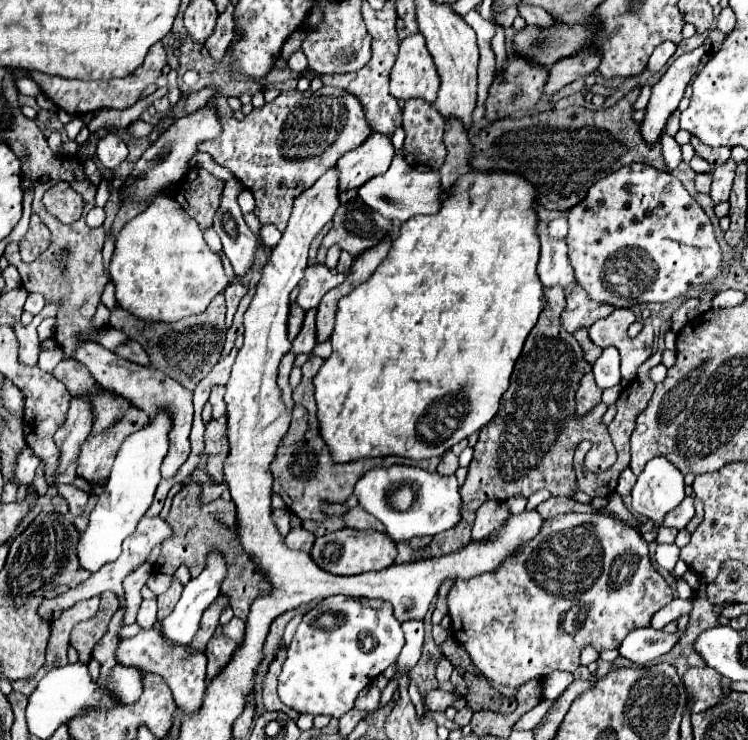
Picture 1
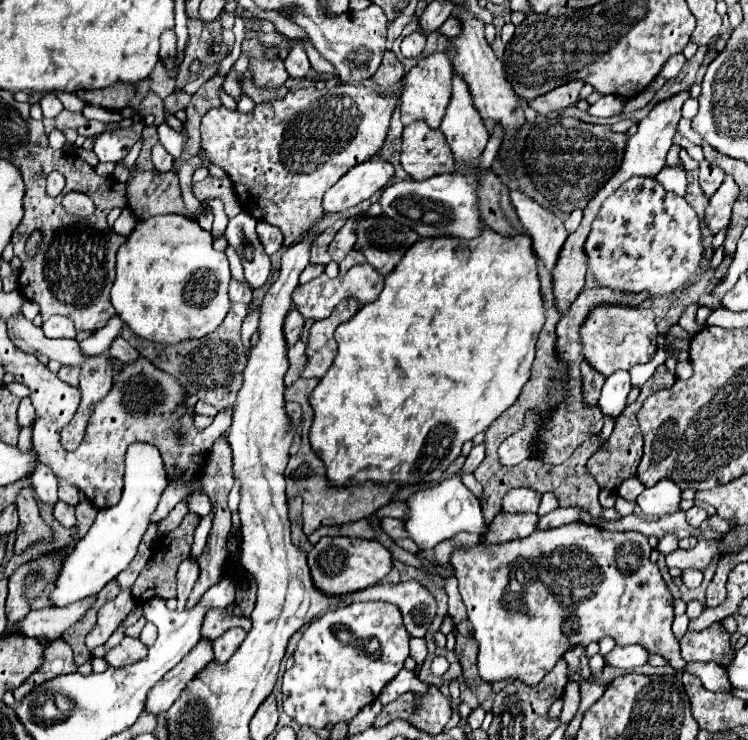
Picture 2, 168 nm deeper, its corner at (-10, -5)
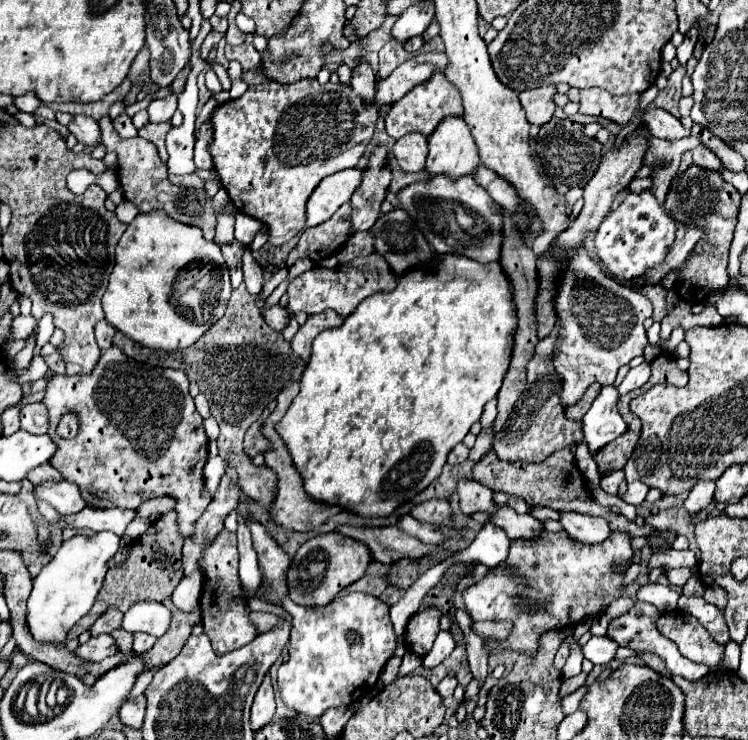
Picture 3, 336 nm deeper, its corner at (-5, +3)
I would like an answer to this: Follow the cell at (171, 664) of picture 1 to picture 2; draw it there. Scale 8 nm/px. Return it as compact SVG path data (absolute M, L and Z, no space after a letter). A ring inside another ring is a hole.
M124 636L118 646L114 646L112 650L106 652L104 660L114 668L122 668L122 666L142 660L142 656L146 656L146 654L148 654L148 648L144 644L140 644L138 638Z

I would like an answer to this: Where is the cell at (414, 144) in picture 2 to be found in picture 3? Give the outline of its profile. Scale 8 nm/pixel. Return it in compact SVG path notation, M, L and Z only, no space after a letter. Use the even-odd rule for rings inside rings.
M409 134L395 142L393 154L403 172L421 172L427 158L427 138L421 134Z

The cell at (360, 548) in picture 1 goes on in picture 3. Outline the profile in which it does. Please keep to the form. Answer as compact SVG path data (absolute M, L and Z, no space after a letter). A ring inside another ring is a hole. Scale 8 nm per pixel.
M339 532L315 536L301 544L297 550L289 572L287 572L287 594L295 604L301 606L325 606L329 604L343 588L359 580L369 566L369 552L363 544L341 536Z

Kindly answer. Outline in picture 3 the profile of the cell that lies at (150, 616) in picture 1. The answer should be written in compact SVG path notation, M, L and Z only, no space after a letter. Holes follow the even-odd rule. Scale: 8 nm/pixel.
M137 632L137 634L133 636L133 652L135 652L135 654L143 654L143 652L147 652L147 650L155 644L155 640L157 640L155 636Z

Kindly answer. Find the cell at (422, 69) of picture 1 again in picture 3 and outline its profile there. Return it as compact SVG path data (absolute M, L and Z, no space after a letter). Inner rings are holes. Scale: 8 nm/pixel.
M437 72L437 76L433 76L433 80L429 80L429 84L419 84L417 88L413 88L413 92L405 94L401 100L391 104L391 108L385 116L385 132L393 140L403 138L405 134L411 134L411 132L431 136L433 130L437 128L437 124L447 116L463 116L463 102L461 102L461 94L459 94L457 86L451 84L441 72Z

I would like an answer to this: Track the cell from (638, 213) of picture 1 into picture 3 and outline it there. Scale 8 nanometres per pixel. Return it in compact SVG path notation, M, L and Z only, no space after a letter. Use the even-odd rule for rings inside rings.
M649 190L641 194L629 192L623 204L605 216L595 236L595 250L599 260L607 266L607 270L621 280L639 278L647 268L657 266L663 262L669 246L675 240L677 222L663 210L663 206L653 200Z

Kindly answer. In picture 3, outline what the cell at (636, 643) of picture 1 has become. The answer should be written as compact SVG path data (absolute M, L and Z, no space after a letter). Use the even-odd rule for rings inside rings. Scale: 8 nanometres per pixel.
M591 636L591 640L583 646L583 654L587 660L591 660L593 664L609 664L615 658L617 652L617 642L607 638L607 636Z

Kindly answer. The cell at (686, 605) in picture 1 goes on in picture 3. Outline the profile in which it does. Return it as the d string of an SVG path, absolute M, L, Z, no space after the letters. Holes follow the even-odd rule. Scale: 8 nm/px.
M645 584L645 586L641 586L639 592L637 592L637 600L653 604L659 612L671 612L673 608L677 608L679 594L677 594L675 590L671 590L669 586Z

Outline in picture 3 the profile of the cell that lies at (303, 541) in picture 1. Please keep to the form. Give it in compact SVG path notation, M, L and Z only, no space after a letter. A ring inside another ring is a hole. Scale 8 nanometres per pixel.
M231 454L229 468L235 468L239 488L251 500L257 500L261 506L269 508L269 504L273 502L273 488L277 486L277 476L273 476L267 466L253 466L251 458L243 454Z

